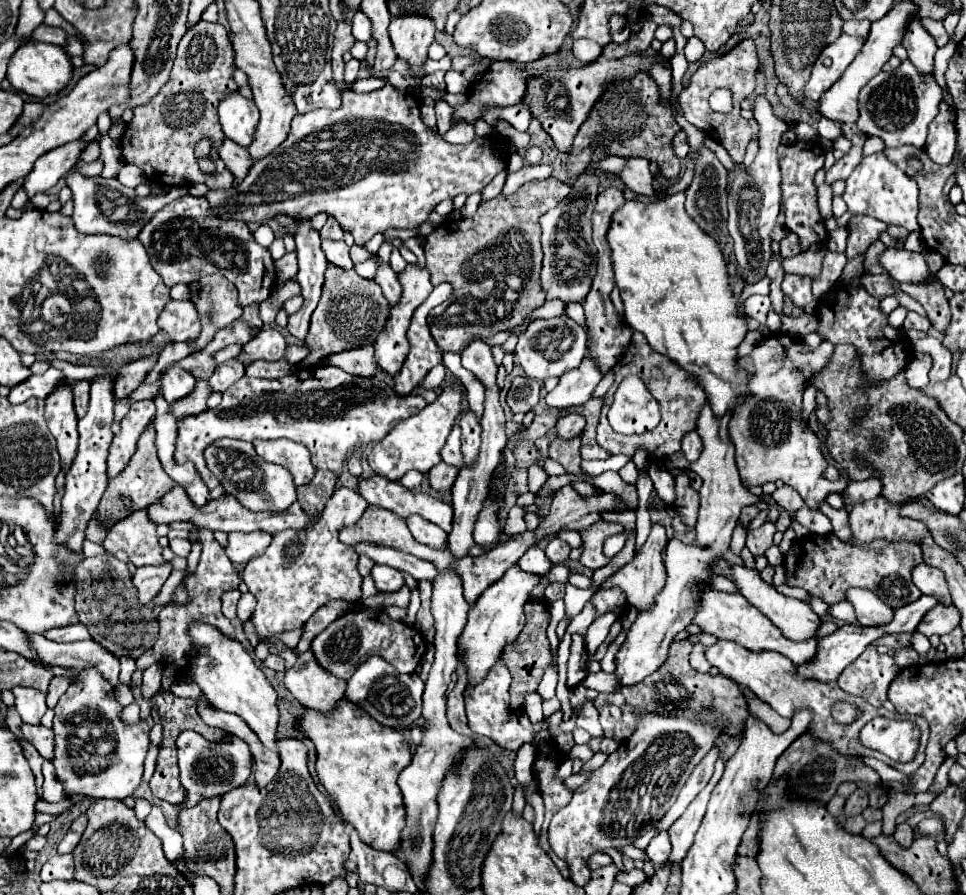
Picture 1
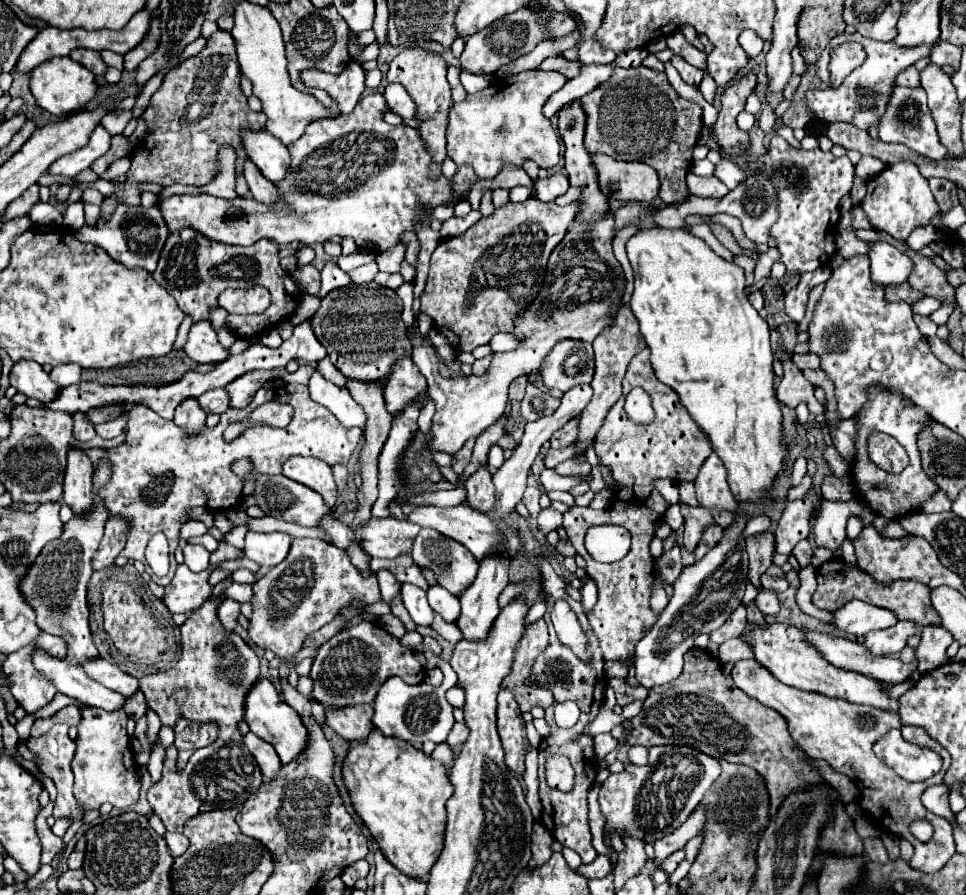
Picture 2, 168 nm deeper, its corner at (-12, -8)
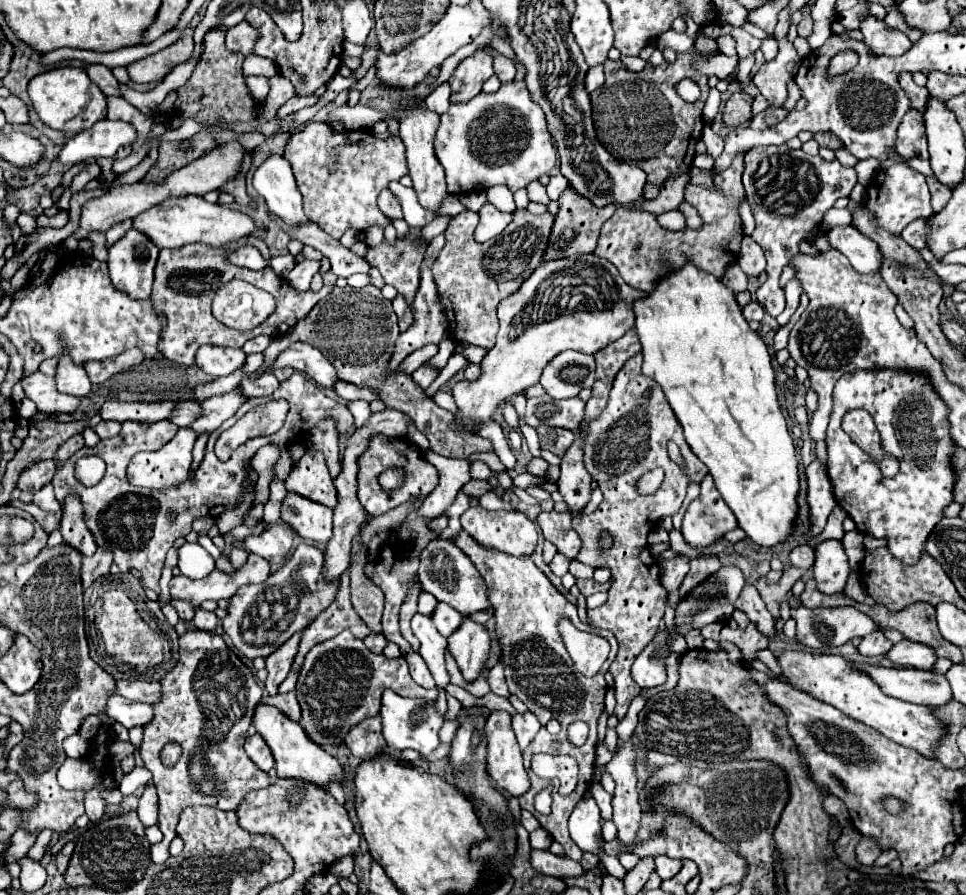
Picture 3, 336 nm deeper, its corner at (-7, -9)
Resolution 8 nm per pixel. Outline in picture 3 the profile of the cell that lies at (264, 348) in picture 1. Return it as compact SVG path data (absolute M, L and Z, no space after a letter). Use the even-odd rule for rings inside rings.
M234 389L230 393L224 393L224 395L216 395L216 397L210 397L206 401L200 403L202 407L202 413L200 417L190 423L188 427L196 433L196 437L200 437L202 433L212 433L216 431L226 419L230 419L238 407L246 401L246 397L242 395L240 389Z

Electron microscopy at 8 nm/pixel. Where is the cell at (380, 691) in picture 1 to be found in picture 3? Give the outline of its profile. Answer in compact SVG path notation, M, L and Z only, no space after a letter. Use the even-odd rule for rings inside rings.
M384 691L382 695L382 733L388 743L388 747L404 751L414 749L422 755L430 755L440 743L438 743L438 727L442 725L442 717L436 713L434 703L426 703L424 699L406 699L400 695L394 695L394 691Z

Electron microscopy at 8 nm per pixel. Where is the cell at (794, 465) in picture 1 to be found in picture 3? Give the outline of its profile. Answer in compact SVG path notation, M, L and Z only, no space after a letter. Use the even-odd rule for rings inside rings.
M828 539L816 545L816 563L812 571L818 591L822 591L824 595L842 593L850 573L848 557L842 543L836 539Z

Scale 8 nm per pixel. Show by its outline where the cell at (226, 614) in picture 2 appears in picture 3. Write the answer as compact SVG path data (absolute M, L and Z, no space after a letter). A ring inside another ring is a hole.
M196 609L196 615L192 619L192 625L200 631L212 631L218 625L218 617L214 613L208 613L204 609Z

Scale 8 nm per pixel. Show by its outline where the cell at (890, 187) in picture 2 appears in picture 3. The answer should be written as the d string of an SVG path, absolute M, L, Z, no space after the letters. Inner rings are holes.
M904 161L892 163L884 171L884 181L880 183L878 197L876 197L876 183L880 183L880 179L874 179L874 185L872 185L874 191L868 195L864 205L878 217L880 227L884 227L886 231L900 233L914 219L928 219L934 213L930 207L930 191L926 185L926 177L922 173L912 171Z

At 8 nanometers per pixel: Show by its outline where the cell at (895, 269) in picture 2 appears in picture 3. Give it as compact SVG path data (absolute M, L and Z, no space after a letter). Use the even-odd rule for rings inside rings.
M844 225L844 227L832 227L828 231L828 243L832 249L840 251L844 257L848 257L850 265L860 273L876 273L880 267L882 253L878 251L878 245L862 235L856 227Z

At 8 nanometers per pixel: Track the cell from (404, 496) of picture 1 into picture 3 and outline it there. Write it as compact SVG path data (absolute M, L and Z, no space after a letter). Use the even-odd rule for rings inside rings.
M460 531L456 545L470 557L470 561L476 565L476 569L480 571L480 575L484 577L484 581L488 585L488 595L490 595L490 603L494 607L494 617L496 617L496 637L502 647L502 663L504 663L508 691L512 695L516 695L528 707L528 711L532 711L538 717L538 721L542 723L542 729L550 719L558 719L560 727L562 727L560 733L554 737L548 731L540 731L534 737L534 741L522 751L524 767L528 771L531 787L526 795L520 797L520 807L536 815L540 825L554 837L554 841L558 841L566 849L566 855L570 859L580 861L582 851L568 835L568 817L574 811L576 803L584 797L586 789L592 785L594 757L596 757L596 725L598 725L598 719L604 711L604 695L606 695L604 675L609 671L609 667L616 657L618 642L613 633L608 630L586 627L586 624L579 619L576 607L572 603L568 603L560 591L554 589L554 585L532 563L532 559L510 559L510 555L498 555L496 551L486 551L486 547L478 547L478 543L474 543L474 539L470 539L470 535L466 535L466 531ZM562 617L568 617L574 623L578 623L579 630L589 631L609 642L610 653L595 677L588 679L582 673L576 673L576 667L566 651L566 645L564 645L560 633L558 633L557 624ZM572 721L584 721L590 727L588 741L582 747L572 747L570 743L566 743L566 731ZM552 741L560 743L556 753L570 755L578 761L580 781L578 781L578 787L574 789L574 793L568 797L560 795L555 784L551 792L552 813L540 815L534 809L534 795L538 791L542 791L548 781L541 779L530 769L530 757L536 753L554 753Z

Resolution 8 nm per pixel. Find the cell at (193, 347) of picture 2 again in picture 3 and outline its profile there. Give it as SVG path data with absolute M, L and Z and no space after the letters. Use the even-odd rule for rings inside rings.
M200 347L196 355L196 365L212 375L212 377L226 377L240 369L246 361L246 353L242 349L228 349L228 347Z

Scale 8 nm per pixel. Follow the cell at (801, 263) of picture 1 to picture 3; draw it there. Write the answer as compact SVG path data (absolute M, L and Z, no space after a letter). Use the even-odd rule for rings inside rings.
M682 203L682 205L678 205L678 211L682 211L682 215L686 217L686 227L690 227L690 229L698 229L698 227L702 225L702 219L700 219L698 211L696 211L690 203Z

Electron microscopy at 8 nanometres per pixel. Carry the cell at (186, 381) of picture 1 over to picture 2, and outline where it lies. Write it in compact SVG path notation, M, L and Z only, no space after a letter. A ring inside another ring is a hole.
M185 398L177 406L173 422L187 428L187 432L199 432L201 426L205 424L205 416L207 416L207 412L199 406L197 398Z

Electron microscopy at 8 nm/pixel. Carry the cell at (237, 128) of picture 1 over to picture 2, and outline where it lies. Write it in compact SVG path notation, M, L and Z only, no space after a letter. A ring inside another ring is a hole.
M243 128L241 140L249 160L263 172L263 176L271 182L279 182L279 178L283 178L287 166L291 164L287 146L265 128Z

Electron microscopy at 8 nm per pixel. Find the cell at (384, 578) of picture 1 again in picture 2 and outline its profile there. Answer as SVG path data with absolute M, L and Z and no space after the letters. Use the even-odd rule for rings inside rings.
M401 584L401 600L407 608L407 612L411 614L415 624L423 624L423 626L431 626L433 620L433 610L425 598L425 590L421 590L415 584Z

